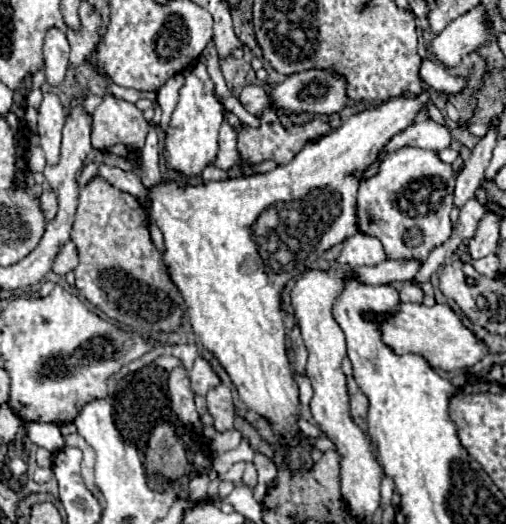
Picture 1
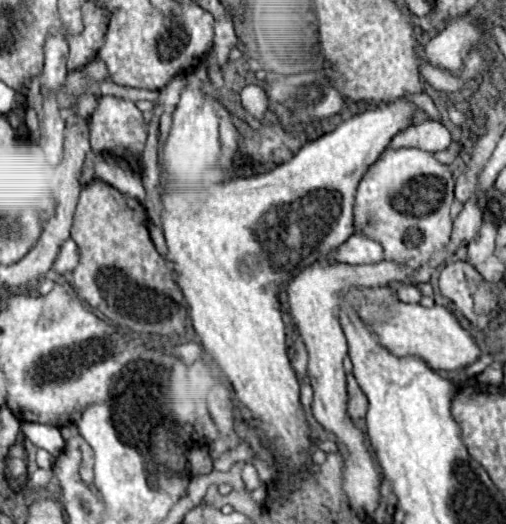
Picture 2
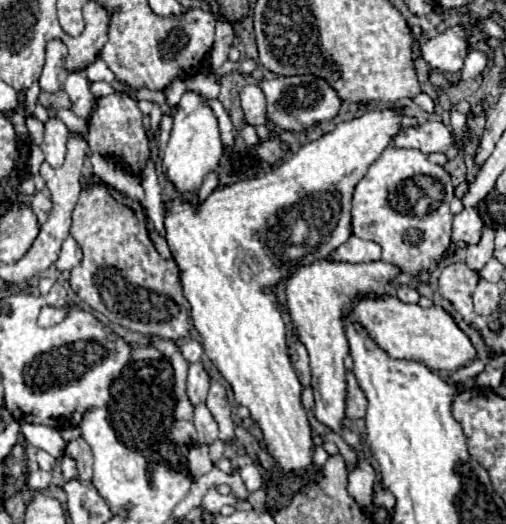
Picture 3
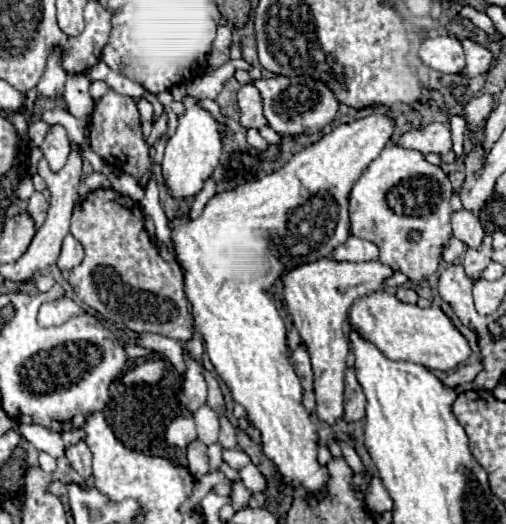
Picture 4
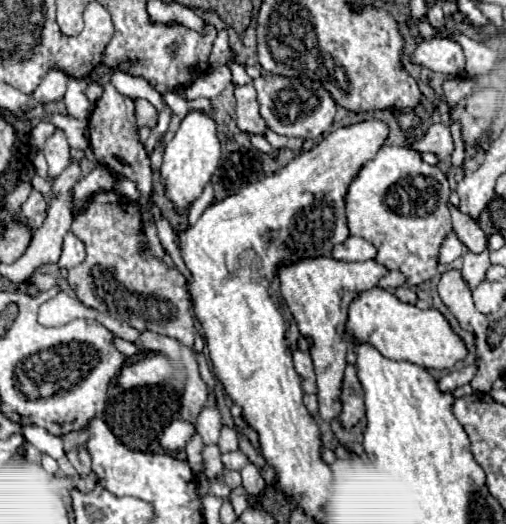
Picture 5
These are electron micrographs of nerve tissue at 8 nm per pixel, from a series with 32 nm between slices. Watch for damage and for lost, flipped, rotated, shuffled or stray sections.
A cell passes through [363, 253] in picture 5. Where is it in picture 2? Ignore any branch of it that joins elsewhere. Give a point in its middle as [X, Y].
[359, 250]

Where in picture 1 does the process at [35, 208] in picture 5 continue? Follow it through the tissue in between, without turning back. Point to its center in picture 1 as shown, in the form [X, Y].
[48, 201]

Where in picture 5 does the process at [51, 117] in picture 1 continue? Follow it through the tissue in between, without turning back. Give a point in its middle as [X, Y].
[57, 150]

